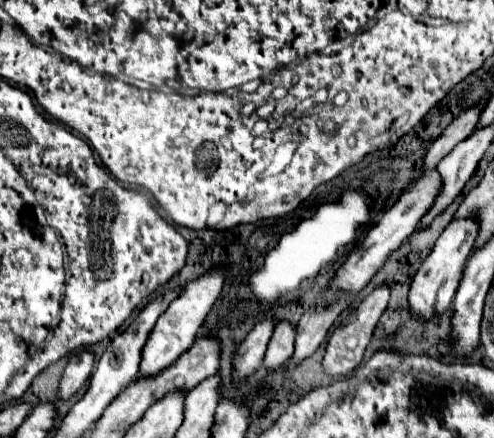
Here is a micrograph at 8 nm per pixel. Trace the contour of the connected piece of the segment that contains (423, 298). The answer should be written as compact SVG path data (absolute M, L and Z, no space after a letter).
M476 215L452 221L446 227L446 231L438 237L432 253L422 263L422 267L418 269L418 273L410 285L410 309L414 315L418 315L420 319L430 319L432 315L440 315L450 307L450 303L456 295L466 259L472 253L476 237L478 237L478 217Z

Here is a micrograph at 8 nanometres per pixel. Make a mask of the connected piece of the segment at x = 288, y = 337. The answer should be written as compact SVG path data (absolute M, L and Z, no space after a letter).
M278 321L274 335L268 343L268 351L264 357L264 365L268 369L278 369L284 365L294 353L294 325L290 321Z

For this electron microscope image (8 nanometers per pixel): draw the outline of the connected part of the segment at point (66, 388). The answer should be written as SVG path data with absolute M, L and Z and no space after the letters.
M80 351L76 355L70 357L64 377L60 381L60 397L62 399L70 399L82 385L84 381L90 377L94 367L94 353L92 351Z

